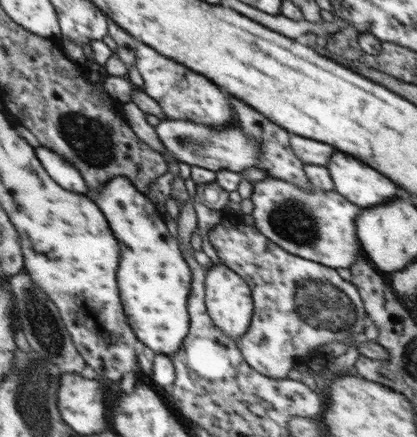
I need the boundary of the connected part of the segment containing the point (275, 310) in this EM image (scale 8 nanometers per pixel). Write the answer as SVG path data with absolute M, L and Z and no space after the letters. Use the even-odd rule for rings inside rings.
M240 216L222 218L222 221L208 232L210 243L212 247L216 250L216 253L222 264L227 265L228 269L235 271L240 277L244 278L244 281L250 286L251 296L253 297L253 316L251 317L251 324L248 328L248 331L239 339L237 339L236 343L239 347L239 350L242 352L244 359L248 362L250 367L253 367L255 371L258 371L261 375L267 376L270 379L286 379L289 377L290 371L294 369L294 365L297 364L307 364L310 360L310 353L313 353L320 357L322 355L321 351L319 351L319 347L323 346L327 343L332 343L333 341L342 342L344 339L348 339L348 336L357 335L359 333L364 333L364 328L366 323L368 323L368 317L365 311L364 305L362 305L362 301L360 301L360 297L358 297L358 293L356 293L356 287L352 285L352 283L348 283L348 281L344 281L334 269L331 267L326 267L321 263L313 262L312 260L302 259L298 255L292 255L287 251L284 251L284 248L278 247L276 243L270 241L265 235L262 235L255 226L248 225L242 221Z

